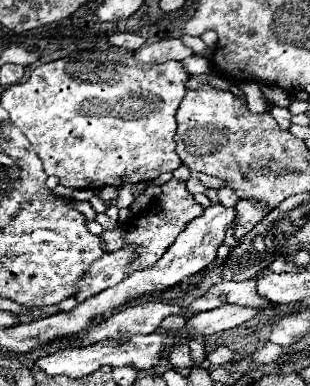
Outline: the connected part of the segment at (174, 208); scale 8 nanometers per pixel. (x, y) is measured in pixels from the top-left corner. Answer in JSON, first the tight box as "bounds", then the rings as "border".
{"bounds":[124,179,204,273],"border":[[[170,179],[166,185],[162,185],[162,193],[142,213],[134,215],[128,221],[128,225],[126,225],[124,247],[134,247],[134,251],[136,251],[136,259],[130,263],[128,273],[142,271],[142,269],[148,269],[148,267],[156,265],[156,261],[174,243],[174,239],[178,237],[178,233],[184,231],[184,227],[192,219],[200,217],[202,211],[204,211],[204,207],[194,201],[194,197],[188,193],[188,189],[186,189],[184,183],[180,183],[176,179]]]}

